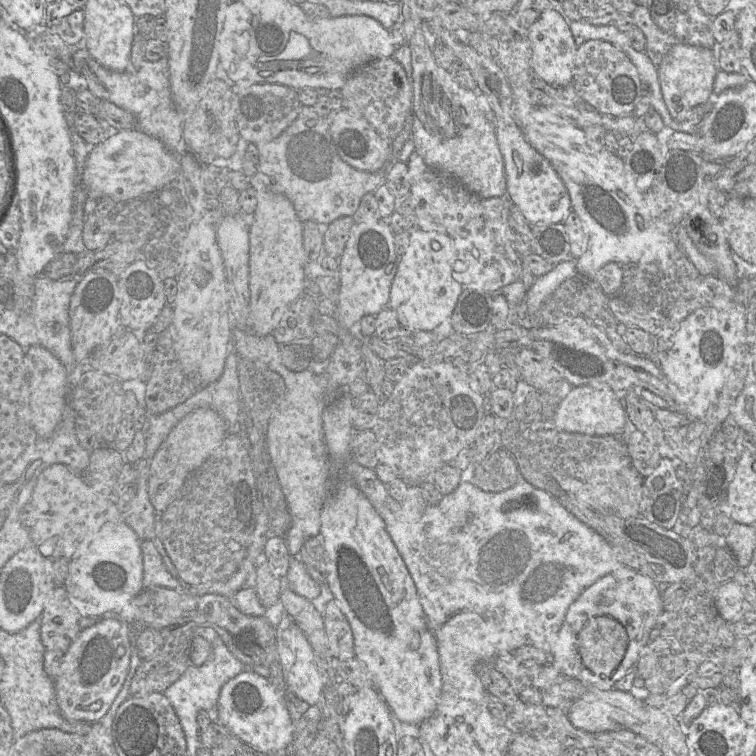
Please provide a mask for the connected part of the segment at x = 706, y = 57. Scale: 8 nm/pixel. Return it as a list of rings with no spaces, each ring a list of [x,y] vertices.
[[[677,43],[658,66],[659,83],[671,117],[683,122],[688,112],[713,98],[713,85],[717,72],[717,51]]]

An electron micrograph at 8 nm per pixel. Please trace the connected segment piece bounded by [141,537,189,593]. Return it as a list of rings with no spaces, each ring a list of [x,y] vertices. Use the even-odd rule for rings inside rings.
[[[154,537],[141,542],[143,555],[143,589],[166,587],[187,592],[188,585],[178,575],[163,542]]]

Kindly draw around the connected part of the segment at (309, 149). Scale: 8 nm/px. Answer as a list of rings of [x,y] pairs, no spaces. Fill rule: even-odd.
[[[301,106],[293,123],[278,137],[271,141],[255,144],[259,151],[258,171],[272,178],[272,191],[285,195],[293,204],[301,222],[309,220],[328,225],[343,216],[354,216],[362,197],[373,193],[379,185],[385,183],[387,169],[392,162],[399,160],[407,163],[415,151],[412,139],[412,113],[405,121],[401,132],[391,142],[391,158],[385,168],[376,172],[361,171],[347,164],[338,154],[330,134],[330,120],[319,115],[313,106]]]

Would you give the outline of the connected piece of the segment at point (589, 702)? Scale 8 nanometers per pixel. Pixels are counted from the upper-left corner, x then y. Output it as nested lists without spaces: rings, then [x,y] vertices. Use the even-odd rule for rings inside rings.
[[[590,696],[578,698],[566,709],[567,717],[575,728],[593,734],[623,728],[609,716],[609,712],[609,704]]]

